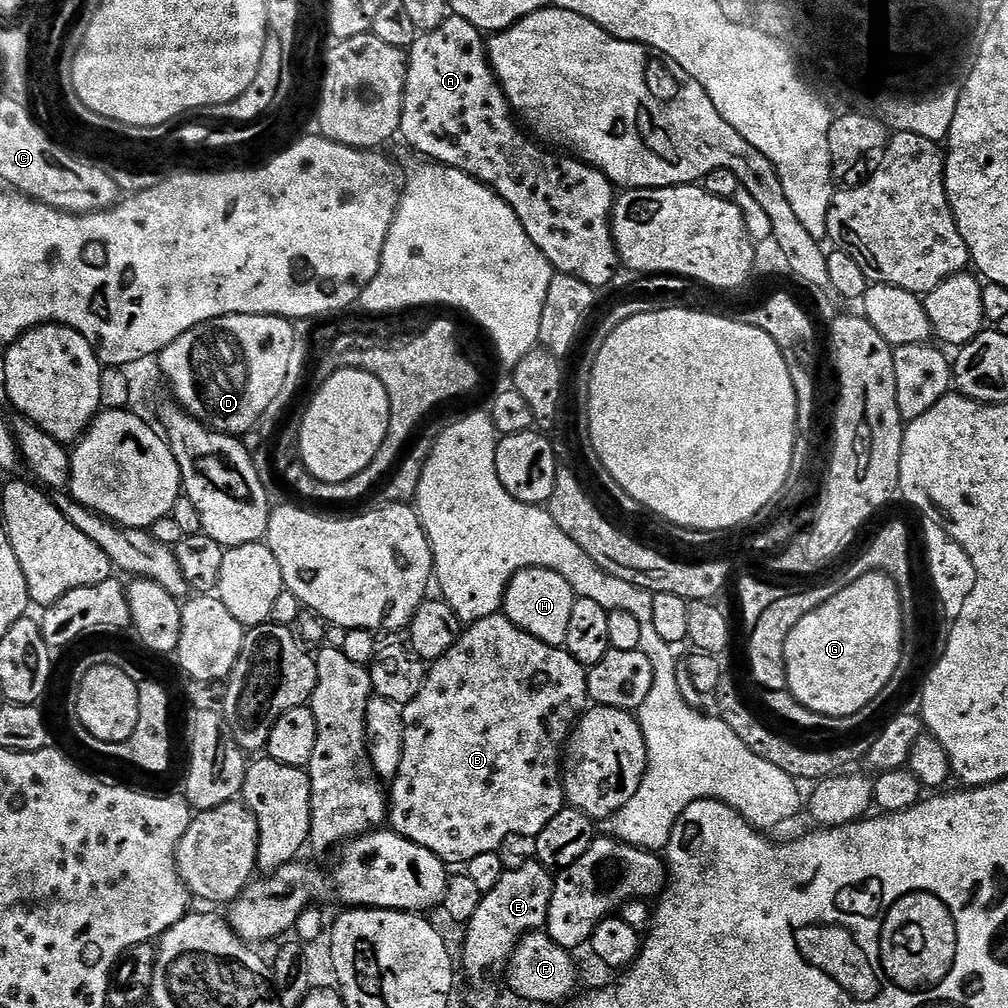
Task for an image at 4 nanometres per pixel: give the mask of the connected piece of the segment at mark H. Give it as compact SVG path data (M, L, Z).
M523 568L508 583L504 591L502 605L503 615L507 616L514 626L518 626L526 634L538 638L551 648L564 648L566 630L570 630L570 614L574 610L577 599L576 591L562 578L562 574L554 574L549 568Z

